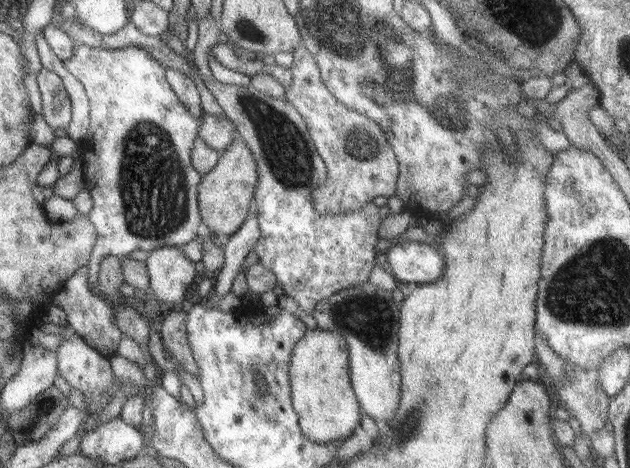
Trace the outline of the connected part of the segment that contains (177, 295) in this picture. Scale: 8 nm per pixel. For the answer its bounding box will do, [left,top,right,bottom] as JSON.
[144,246,195,307]

